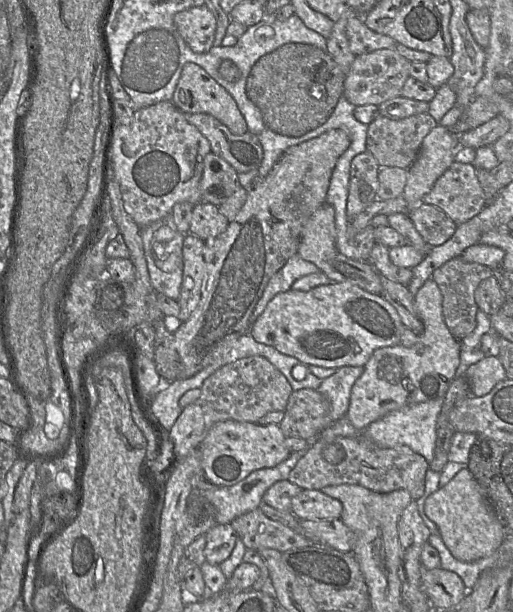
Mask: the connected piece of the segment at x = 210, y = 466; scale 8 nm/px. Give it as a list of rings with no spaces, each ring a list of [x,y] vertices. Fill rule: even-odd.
[[[226,420],[215,423],[199,445],[201,469],[216,486],[232,486],[255,470],[271,468],[290,455],[278,424]]]

